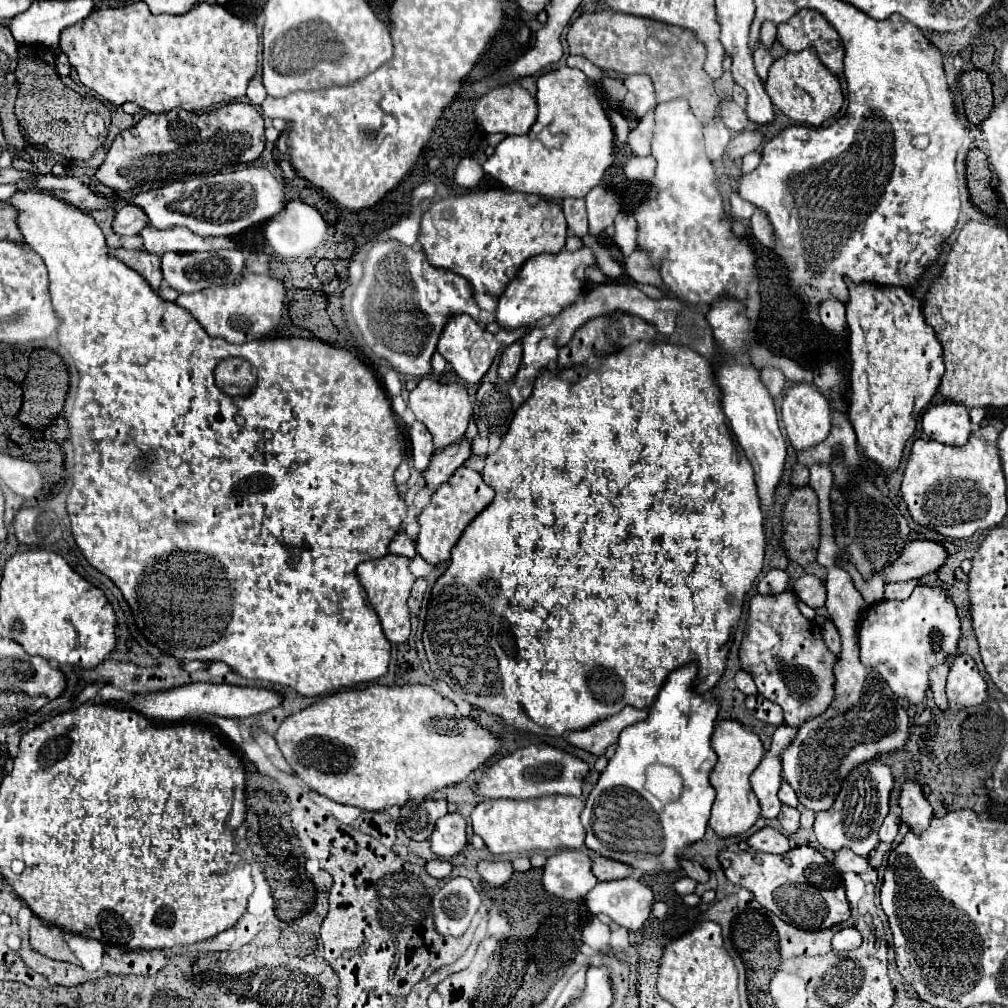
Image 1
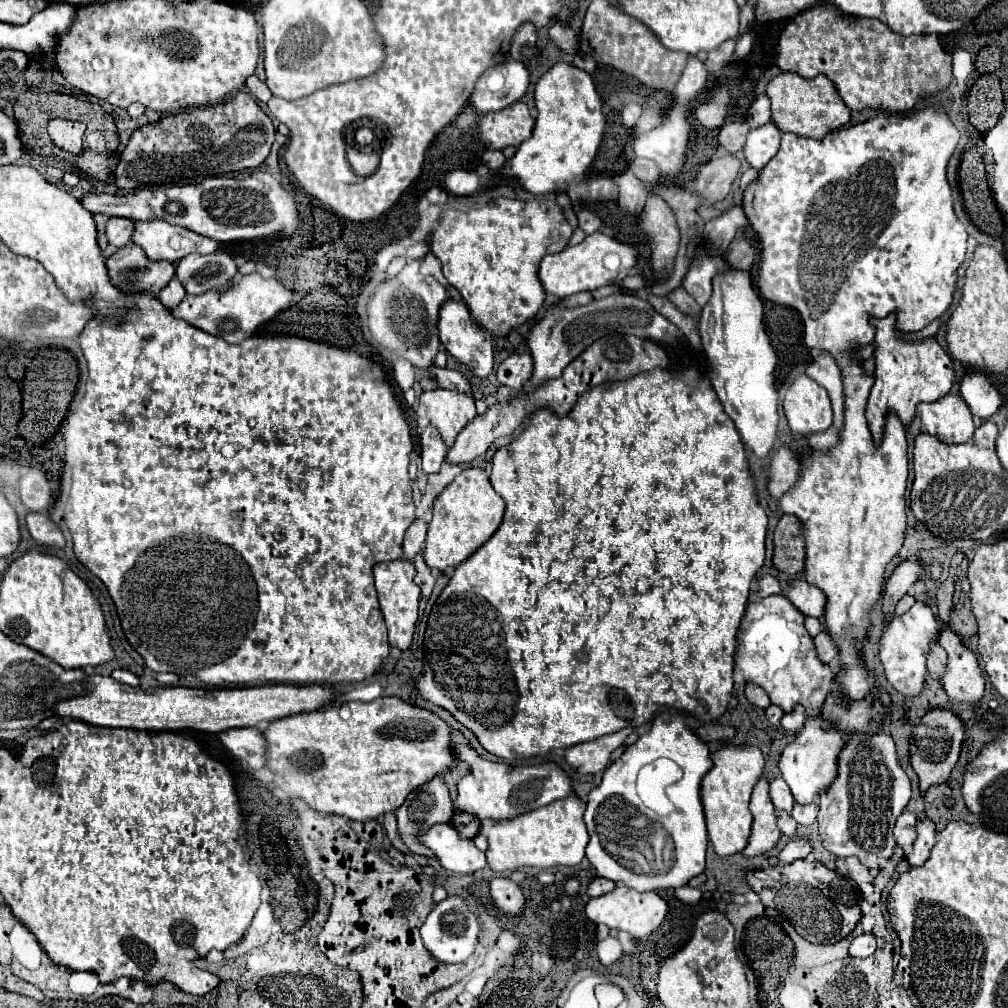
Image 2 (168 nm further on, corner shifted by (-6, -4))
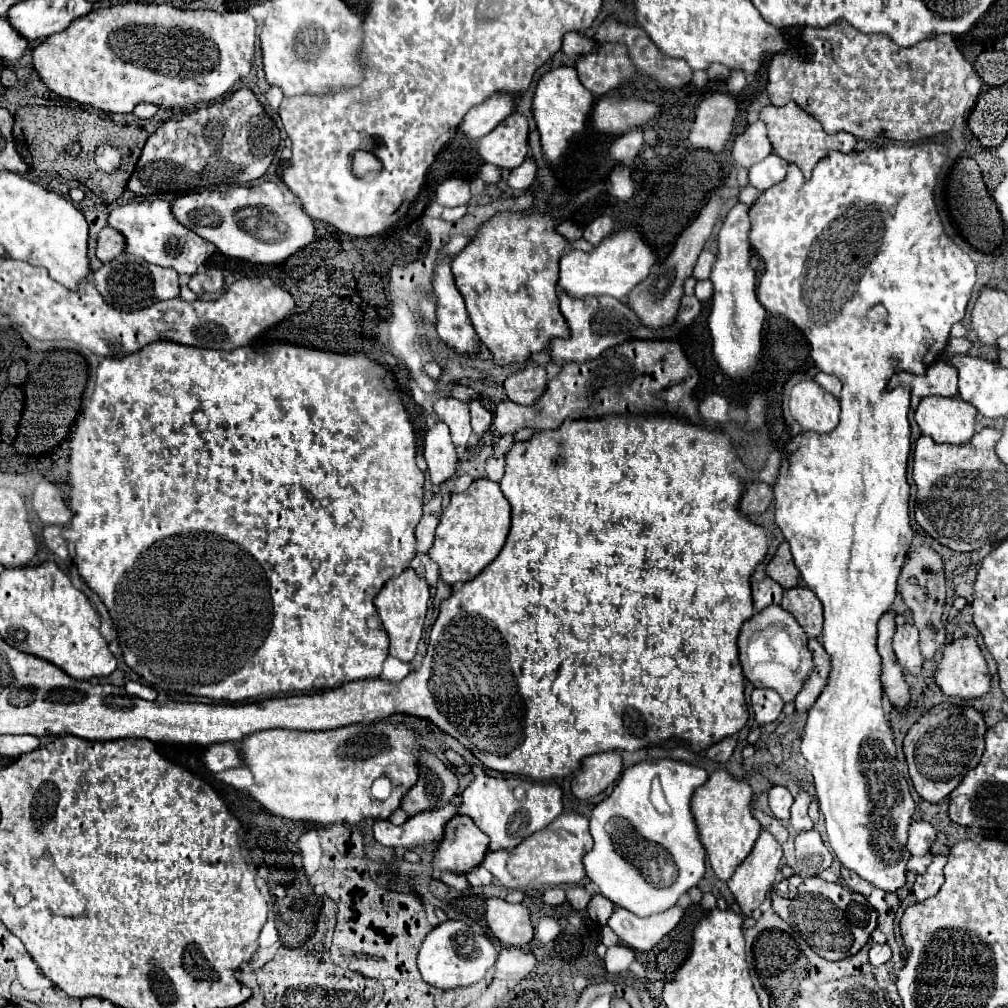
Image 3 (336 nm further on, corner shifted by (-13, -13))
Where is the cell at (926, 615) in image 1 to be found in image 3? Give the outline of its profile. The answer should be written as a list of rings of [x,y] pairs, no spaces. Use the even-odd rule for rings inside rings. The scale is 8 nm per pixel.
[[[904,624],[896,628],[896,634],[892,638],[894,654],[900,662],[900,666],[912,674],[922,672],[922,654],[918,648],[918,630],[912,628],[912,624]]]

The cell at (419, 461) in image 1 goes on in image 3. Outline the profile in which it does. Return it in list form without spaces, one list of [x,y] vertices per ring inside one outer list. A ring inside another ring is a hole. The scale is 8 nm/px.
[[[438,422],[434,428],[426,432],[424,458],[428,462],[432,484],[442,484],[456,472],[456,466],[458,466],[456,446],[444,422]]]

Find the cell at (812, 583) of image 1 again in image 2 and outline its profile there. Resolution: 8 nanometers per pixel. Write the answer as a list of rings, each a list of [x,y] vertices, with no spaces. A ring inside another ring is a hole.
[[[801,577],[791,579],[785,595],[803,615],[811,615],[811,617],[819,617],[819,619],[823,617],[827,597],[817,587],[811,587],[805,579],[801,579]]]

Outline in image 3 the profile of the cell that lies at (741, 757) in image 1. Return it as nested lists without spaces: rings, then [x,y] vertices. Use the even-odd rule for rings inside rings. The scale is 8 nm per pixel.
[[[716,770],[706,784],[696,788],[690,800],[690,810],[698,826],[698,838],[706,850],[714,874],[720,880],[730,880],[738,864],[742,864],[742,860],[750,854],[760,834],[760,824],[750,812],[750,802],[752,802],[752,788],[732,778],[726,770]]]

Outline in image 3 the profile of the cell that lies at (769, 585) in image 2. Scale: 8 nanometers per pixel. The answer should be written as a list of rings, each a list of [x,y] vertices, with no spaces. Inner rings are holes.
[[[764,578],[762,582],[752,582],[752,600],[754,600],[754,610],[762,610],[770,604],[778,604],[782,600],[782,588],[770,578]]]

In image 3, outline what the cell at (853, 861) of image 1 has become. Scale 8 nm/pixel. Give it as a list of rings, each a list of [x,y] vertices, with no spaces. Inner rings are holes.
[[[842,868],[842,878],[844,878],[844,882],[846,882],[846,886],[848,886],[850,890],[854,890],[854,892],[866,896],[866,898],[868,898],[868,896],[872,894],[872,890],[874,890],[874,886],[872,886],[870,882],[858,878],[858,874],[854,874],[854,872],[848,870],[848,868]]]

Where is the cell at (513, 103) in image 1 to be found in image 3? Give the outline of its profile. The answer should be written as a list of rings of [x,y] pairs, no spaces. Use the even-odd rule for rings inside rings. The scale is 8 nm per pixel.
[[[512,112],[490,134],[480,138],[478,154],[484,162],[502,170],[518,168],[528,152],[528,120],[526,116]]]

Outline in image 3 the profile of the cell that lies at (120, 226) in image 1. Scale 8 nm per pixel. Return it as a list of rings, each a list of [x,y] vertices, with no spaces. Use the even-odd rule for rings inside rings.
[[[102,228],[98,234],[98,242],[96,242],[98,260],[110,262],[120,252],[122,252],[122,236],[118,236],[118,232],[114,232],[112,228]]]

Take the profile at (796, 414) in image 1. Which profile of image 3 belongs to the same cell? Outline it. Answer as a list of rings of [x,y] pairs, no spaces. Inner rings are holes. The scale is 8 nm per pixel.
[[[804,380],[790,392],[790,412],[802,430],[826,434],[838,426],[840,402],[816,380]]]

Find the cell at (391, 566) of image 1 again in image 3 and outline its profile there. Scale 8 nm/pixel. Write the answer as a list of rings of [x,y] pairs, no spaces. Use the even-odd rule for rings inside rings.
[[[406,568],[398,578],[392,578],[386,582],[386,586],[378,592],[374,606],[378,610],[380,622],[390,638],[390,656],[410,662],[416,654],[416,646],[422,636],[422,626],[428,610],[428,600],[430,600],[430,586],[426,584],[424,578],[420,578],[412,568]]]

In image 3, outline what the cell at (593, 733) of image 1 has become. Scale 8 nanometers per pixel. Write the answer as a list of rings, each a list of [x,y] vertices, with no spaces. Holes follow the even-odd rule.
[[[602,752],[584,760],[580,772],[572,780],[572,794],[588,800],[604,792],[622,772],[622,756],[618,752]]]

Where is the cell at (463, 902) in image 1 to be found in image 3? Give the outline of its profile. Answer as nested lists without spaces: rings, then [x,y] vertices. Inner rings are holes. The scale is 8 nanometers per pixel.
[[[448,920],[436,926],[422,942],[418,952],[418,970],[426,984],[440,990],[466,988],[480,982],[486,972],[496,964],[498,950],[490,940],[474,940],[474,932],[466,922]]]

